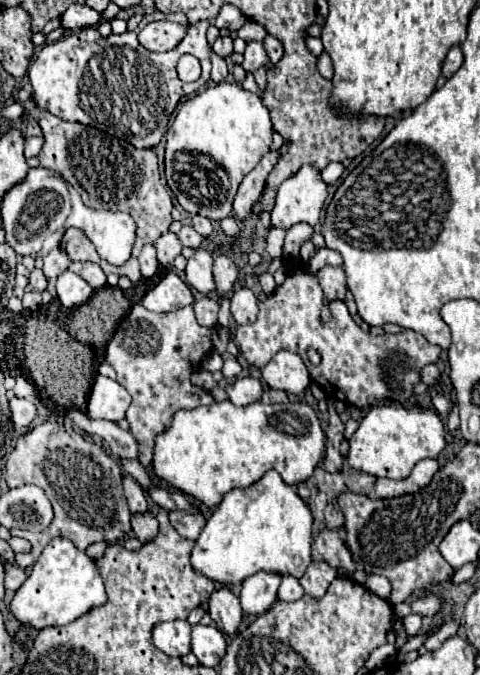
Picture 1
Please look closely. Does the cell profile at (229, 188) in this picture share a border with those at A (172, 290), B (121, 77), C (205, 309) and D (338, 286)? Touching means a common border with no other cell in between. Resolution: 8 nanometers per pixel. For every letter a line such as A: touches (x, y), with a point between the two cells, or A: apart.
A: apart
B: touches (196, 92)
C: apart
D: apart

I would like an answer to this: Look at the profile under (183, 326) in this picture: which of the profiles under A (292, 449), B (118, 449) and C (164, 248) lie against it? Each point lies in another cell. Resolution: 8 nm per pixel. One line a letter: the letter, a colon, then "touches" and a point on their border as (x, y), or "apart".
A: touches (169, 424)
B: touches (136, 442)
C: apart

